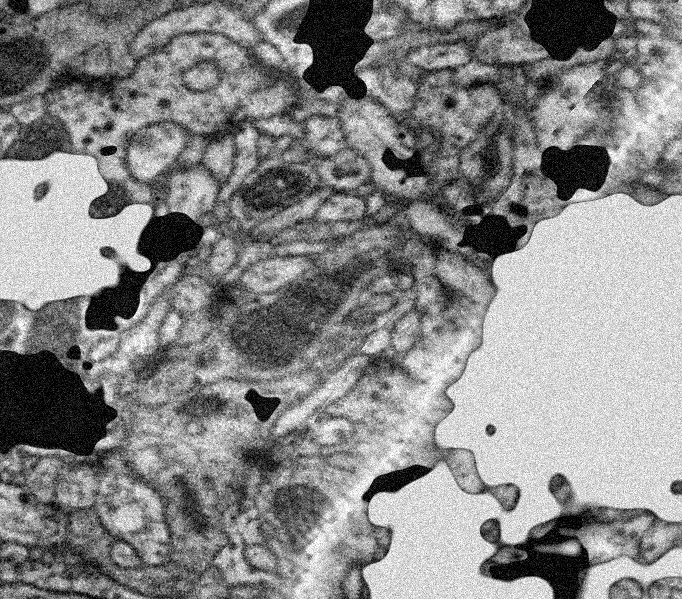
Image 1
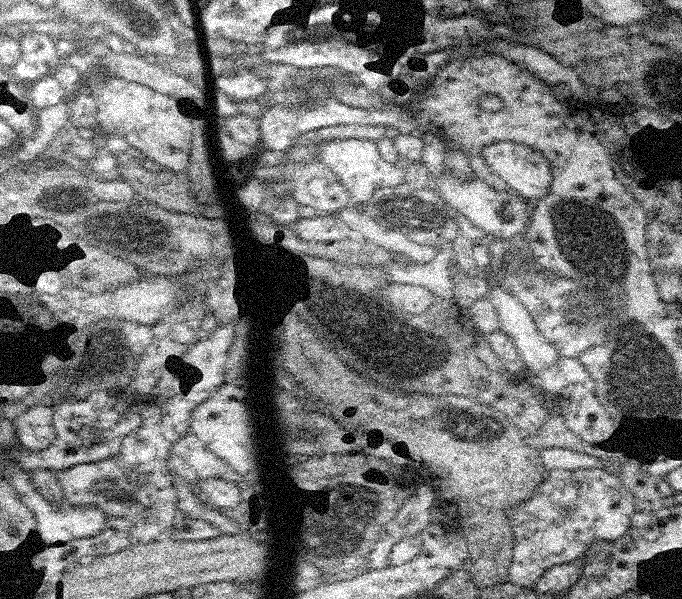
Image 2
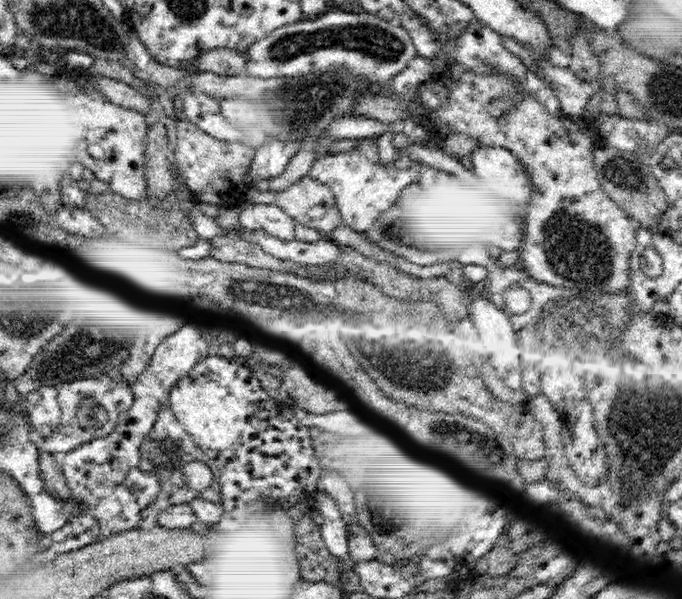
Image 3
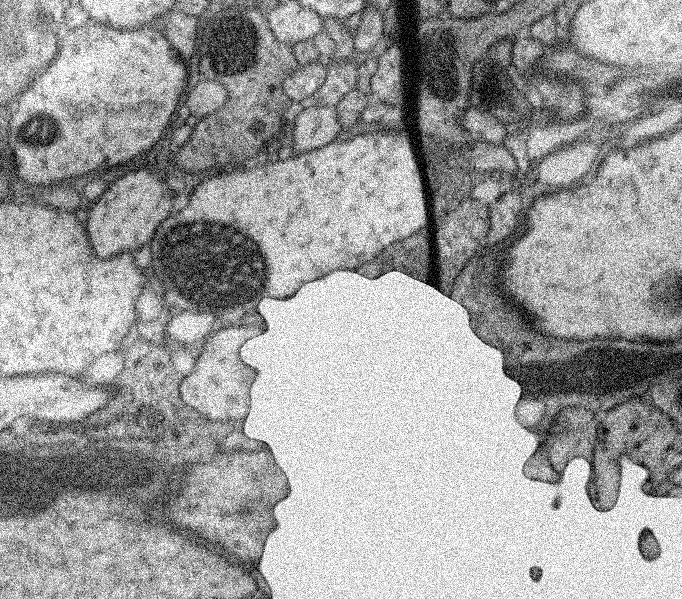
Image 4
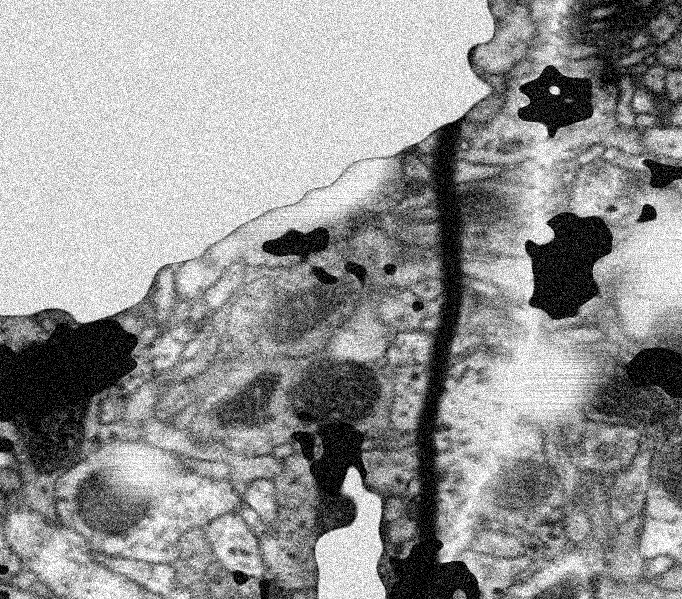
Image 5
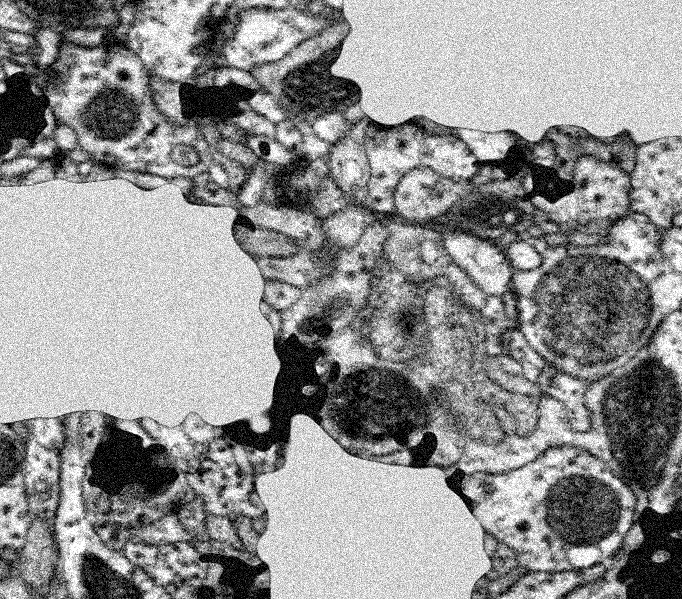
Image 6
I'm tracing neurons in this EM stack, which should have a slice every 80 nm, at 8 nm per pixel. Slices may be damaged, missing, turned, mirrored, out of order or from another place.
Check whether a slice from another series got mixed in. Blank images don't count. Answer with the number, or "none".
4

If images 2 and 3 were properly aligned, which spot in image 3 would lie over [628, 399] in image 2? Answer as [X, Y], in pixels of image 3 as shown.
[634, 421]

